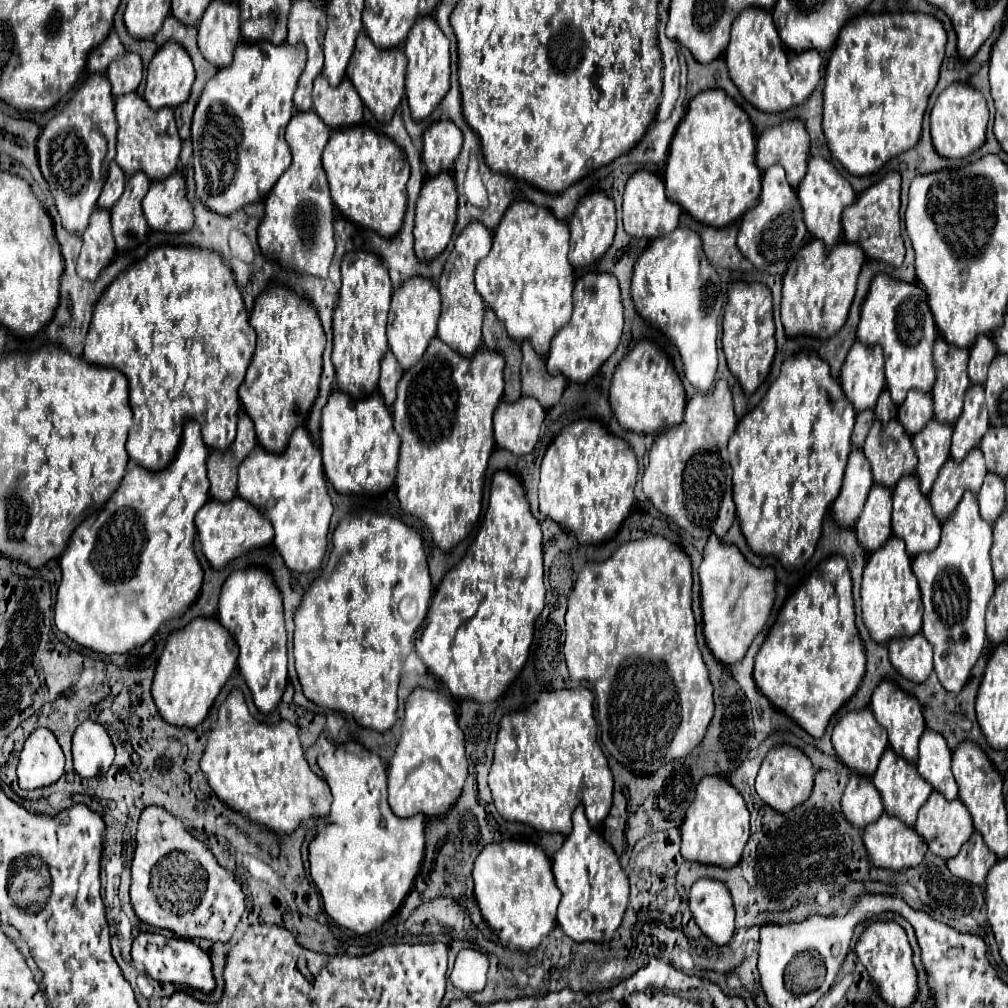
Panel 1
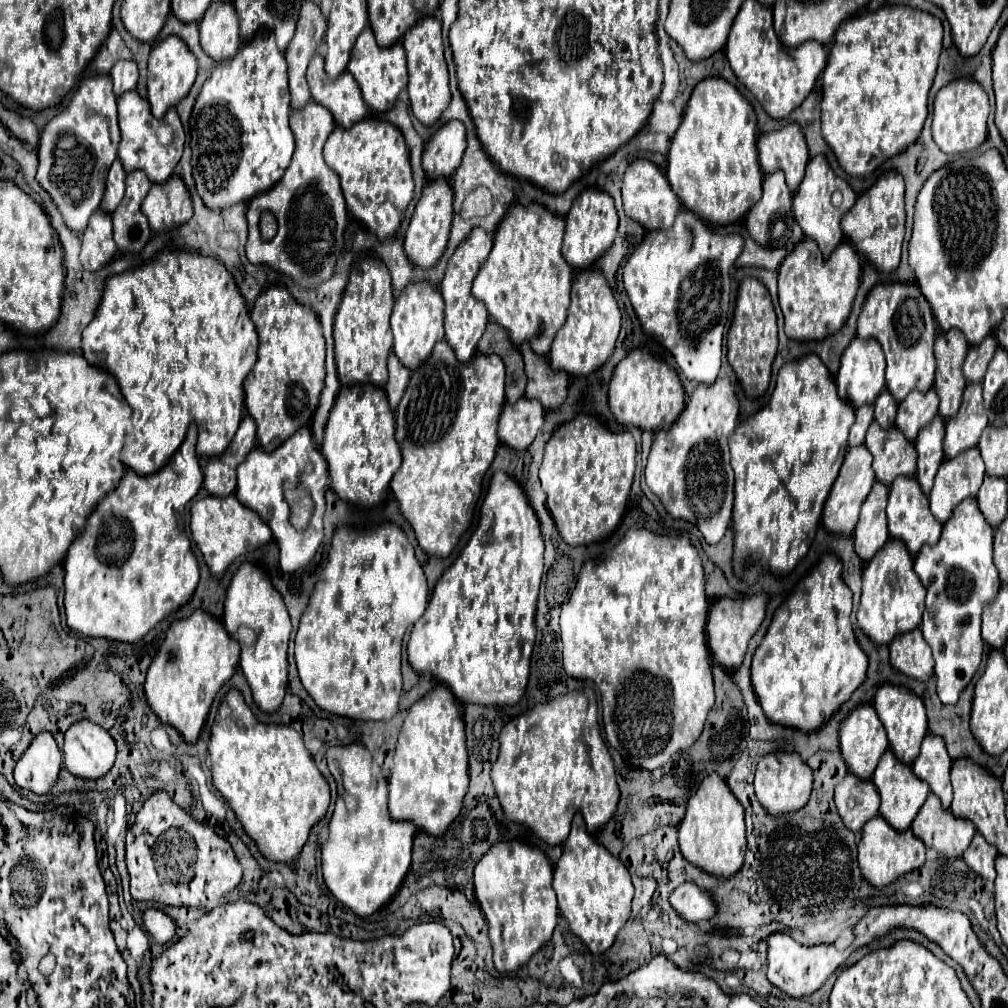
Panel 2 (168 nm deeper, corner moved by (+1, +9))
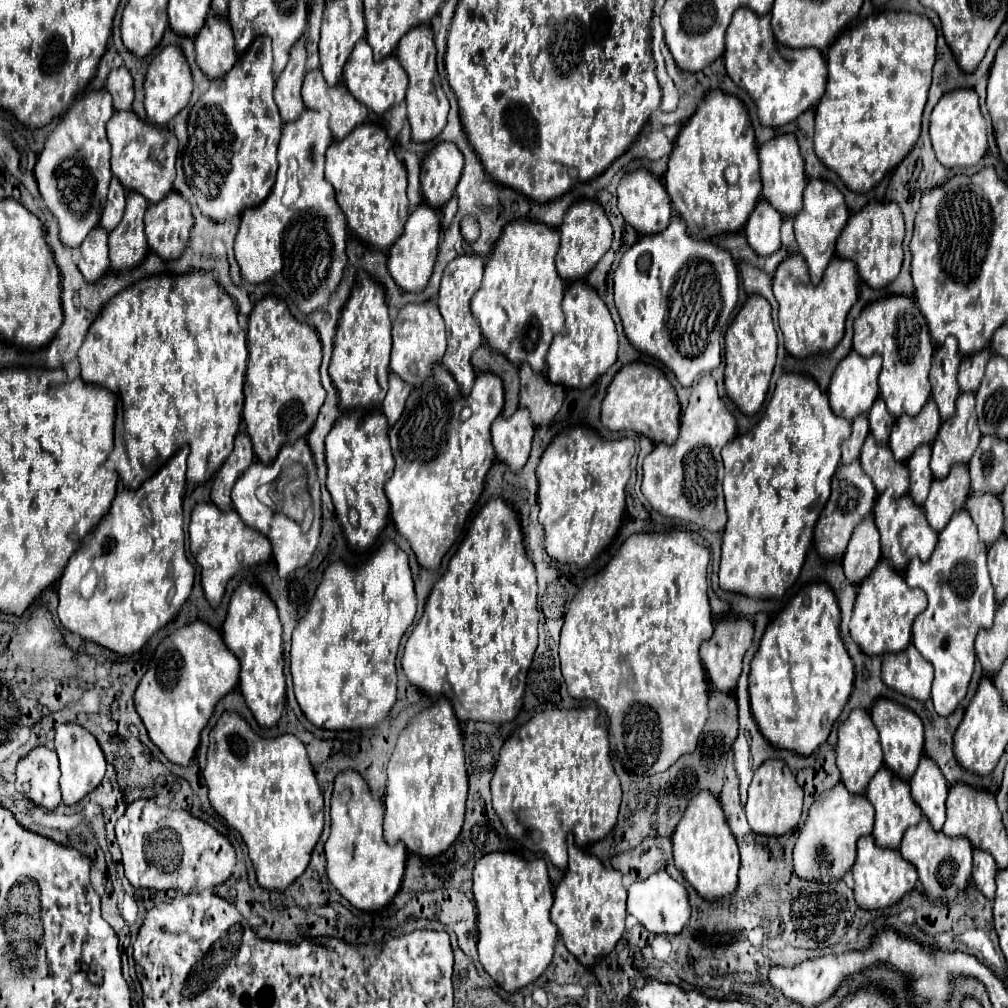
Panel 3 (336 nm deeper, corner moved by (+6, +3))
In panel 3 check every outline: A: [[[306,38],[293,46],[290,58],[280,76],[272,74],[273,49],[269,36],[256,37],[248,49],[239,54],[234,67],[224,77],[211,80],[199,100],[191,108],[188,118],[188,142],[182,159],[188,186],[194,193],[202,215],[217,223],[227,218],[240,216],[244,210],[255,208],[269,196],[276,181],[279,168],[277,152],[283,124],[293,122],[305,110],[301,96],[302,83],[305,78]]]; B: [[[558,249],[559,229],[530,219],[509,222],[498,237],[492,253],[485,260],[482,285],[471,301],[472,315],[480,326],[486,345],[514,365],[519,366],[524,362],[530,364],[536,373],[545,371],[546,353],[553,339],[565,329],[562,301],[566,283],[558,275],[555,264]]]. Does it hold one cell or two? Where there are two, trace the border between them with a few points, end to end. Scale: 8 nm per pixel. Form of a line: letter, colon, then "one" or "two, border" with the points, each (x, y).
A: two, border (276, 78), (272, 89), (272, 97), (283, 123)
B: one

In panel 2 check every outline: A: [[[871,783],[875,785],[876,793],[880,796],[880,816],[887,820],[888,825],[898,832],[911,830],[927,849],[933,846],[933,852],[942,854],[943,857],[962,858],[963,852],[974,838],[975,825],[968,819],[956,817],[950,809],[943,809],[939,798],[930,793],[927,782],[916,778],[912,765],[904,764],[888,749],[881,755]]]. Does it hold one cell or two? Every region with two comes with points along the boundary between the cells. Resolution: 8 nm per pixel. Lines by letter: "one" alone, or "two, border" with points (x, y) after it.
A: two, border (930, 793), (924, 799), (922, 806), (910, 823), (910, 829)

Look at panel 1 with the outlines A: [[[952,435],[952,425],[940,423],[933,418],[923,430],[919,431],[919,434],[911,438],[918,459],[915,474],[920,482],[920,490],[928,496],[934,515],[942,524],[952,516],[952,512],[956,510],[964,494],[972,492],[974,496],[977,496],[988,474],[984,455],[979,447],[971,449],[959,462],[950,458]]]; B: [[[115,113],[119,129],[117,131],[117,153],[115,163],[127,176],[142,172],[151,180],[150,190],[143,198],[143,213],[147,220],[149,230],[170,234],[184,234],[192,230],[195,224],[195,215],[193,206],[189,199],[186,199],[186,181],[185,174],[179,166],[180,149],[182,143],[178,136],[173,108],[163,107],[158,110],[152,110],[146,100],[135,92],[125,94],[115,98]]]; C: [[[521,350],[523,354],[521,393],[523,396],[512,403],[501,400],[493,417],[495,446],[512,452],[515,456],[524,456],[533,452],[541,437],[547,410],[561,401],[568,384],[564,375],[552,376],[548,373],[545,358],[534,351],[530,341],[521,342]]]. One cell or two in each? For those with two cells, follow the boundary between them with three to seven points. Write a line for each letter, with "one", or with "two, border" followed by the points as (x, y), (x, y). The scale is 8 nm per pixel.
A: two, border (949, 457), (938, 472), (938, 476), (931, 486), (928, 496)
B: two, border (179, 169), (161, 180), (151, 182)
C: two, border (523, 396), (533, 397), (546, 410)

